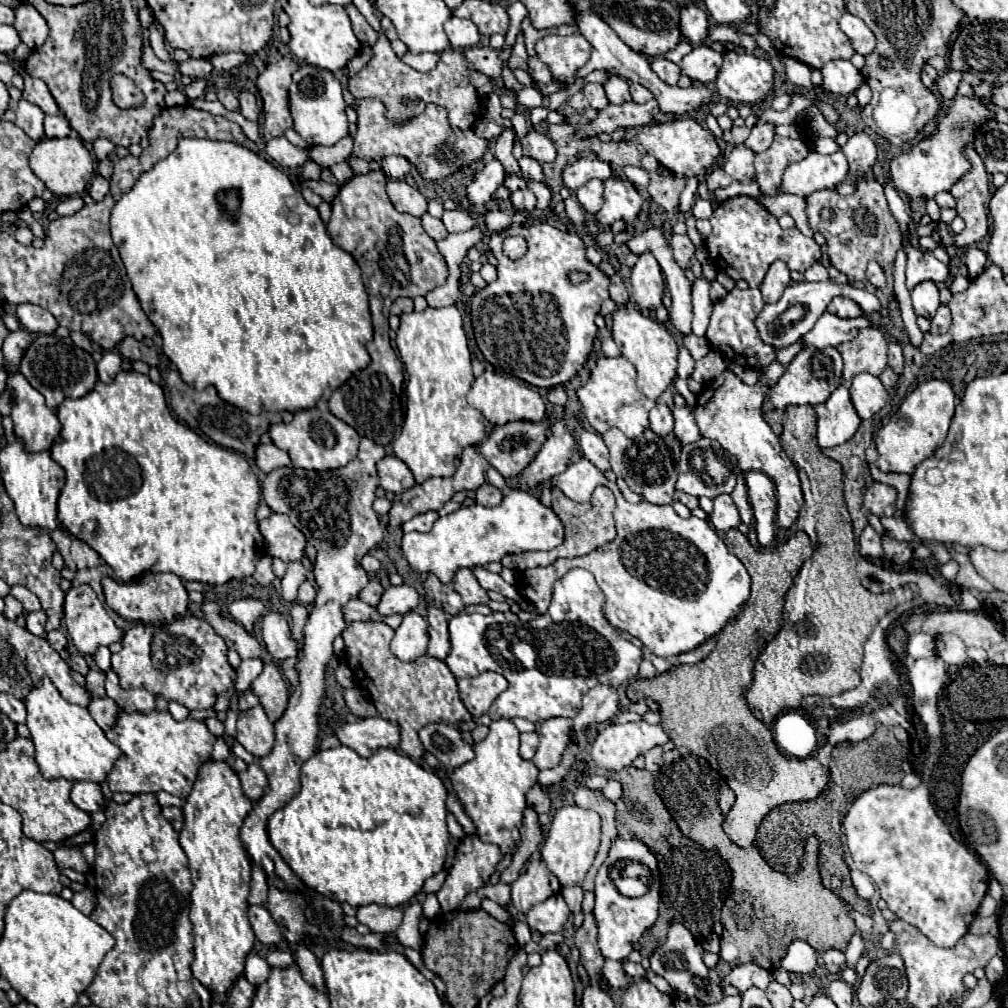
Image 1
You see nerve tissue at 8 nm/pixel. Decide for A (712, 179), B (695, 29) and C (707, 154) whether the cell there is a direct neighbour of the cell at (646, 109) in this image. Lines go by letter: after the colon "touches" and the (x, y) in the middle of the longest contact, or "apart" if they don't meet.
A: apart
B: apart
C: touches (644, 125)

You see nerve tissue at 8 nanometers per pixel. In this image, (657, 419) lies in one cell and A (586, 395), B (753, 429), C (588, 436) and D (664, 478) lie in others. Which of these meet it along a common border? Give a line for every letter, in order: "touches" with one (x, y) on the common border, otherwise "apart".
A: touches (648, 415)
B: apart
C: apart
D: touches (659, 434)

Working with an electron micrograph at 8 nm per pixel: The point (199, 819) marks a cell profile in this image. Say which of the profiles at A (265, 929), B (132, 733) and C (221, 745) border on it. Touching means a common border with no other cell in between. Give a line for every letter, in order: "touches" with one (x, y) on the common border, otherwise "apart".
A: touches (250, 924)
B: touches (197, 777)
C: touches (218, 760)

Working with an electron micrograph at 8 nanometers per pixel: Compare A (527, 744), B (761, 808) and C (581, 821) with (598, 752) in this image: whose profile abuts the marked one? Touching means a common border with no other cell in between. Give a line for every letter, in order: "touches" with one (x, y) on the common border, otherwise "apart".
A: apart
B: touches (664, 731)
C: apart

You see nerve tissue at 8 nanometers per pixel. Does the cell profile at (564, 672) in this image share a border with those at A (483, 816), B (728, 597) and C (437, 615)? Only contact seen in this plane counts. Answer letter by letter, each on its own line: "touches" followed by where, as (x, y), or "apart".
A: touches (502, 718)
B: touches (597, 585)
C: touches (448, 639)

